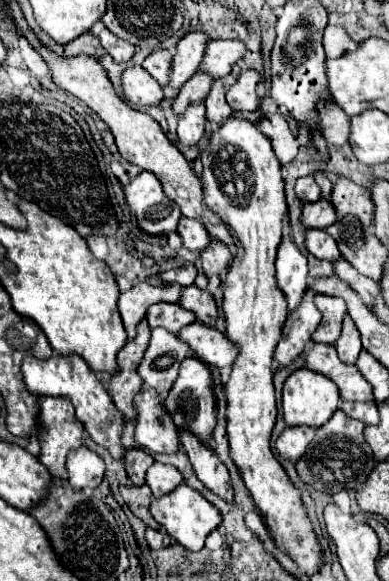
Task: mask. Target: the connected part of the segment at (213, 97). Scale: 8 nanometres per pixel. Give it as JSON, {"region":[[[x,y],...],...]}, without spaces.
{"region":[[[225,75],[221,79],[213,81],[211,93],[205,99],[205,107],[207,107],[207,119],[211,123],[223,123],[225,119],[229,119],[233,115],[233,109],[229,107],[229,103],[225,101],[225,93],[227,89],[235,83],[237,79],[233,75]]]}

